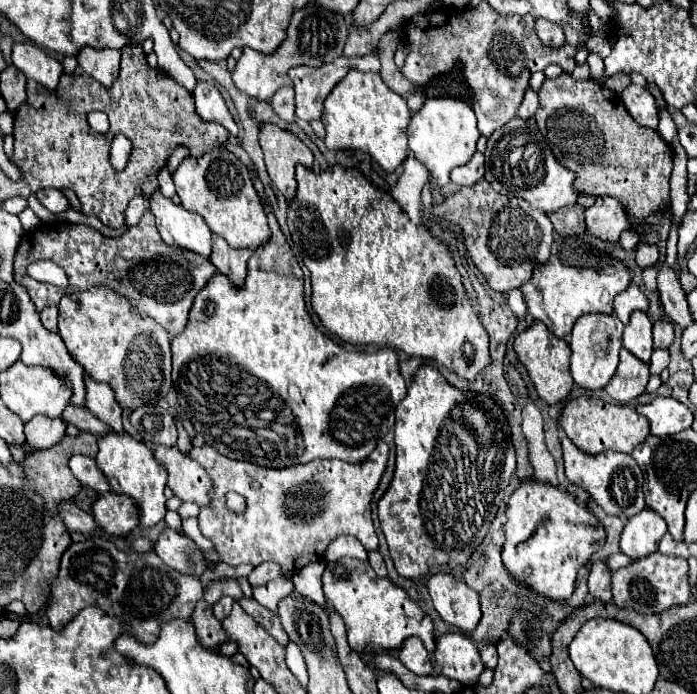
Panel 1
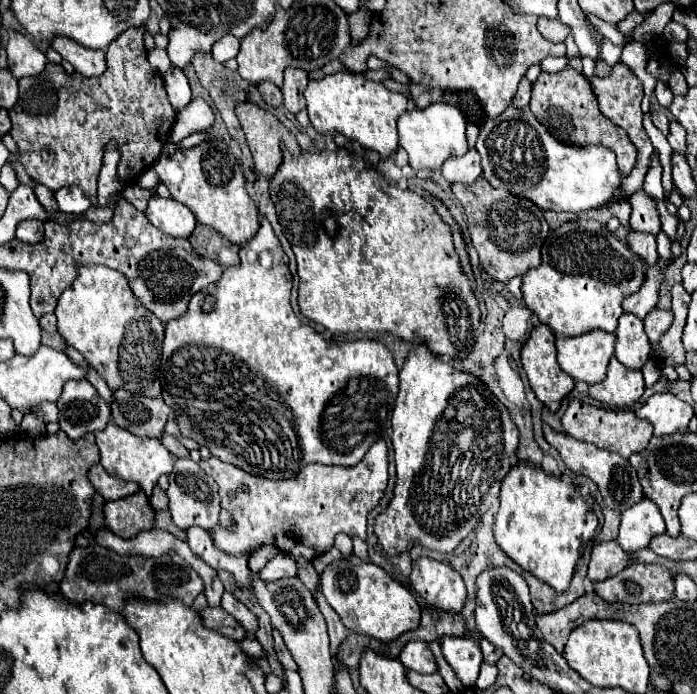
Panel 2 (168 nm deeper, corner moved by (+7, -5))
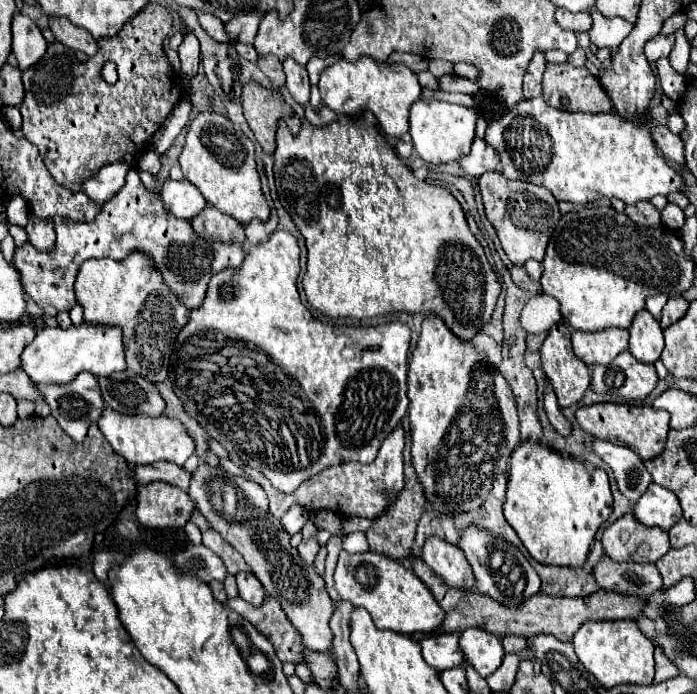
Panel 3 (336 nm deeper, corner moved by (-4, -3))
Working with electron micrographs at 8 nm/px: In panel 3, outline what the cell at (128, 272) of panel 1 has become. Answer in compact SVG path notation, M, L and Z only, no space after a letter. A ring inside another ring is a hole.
M130 168L122 190L100 208L98 216L92 222L80 224L64 216L54 216L54 224L58 234L54 250L40 252L34 246L24 244L22 248L16 248L12 260L14 266L24 274L26 294L44 310L46 316L56 316L58 312L70 312L74 308L74 280L80 264L88 258L124 260L136 250L144 252L164 278L164 284L170 288L170 292L188 310L194 310L202 304L206 286L216 272L238 268L244 260L244 250L240 246L226 242L206 242L192 230L188 222L172 218L172 214L164 210L160 198L152 196L144 188L138 168Z

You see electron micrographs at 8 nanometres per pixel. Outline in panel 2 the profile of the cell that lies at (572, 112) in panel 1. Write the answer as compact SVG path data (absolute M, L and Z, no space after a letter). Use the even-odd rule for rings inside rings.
M561 70L561 72L541 72L539 78L533 82L533 94L531 94L531 112L537 116L541 124L547 126L549 132L553 132L555 138L563 142L573 142L573 144L603 144L609 150L617 154L617 164L623 176L627 176L635 164L637 152L635 146L631 144L627 132L623 132L619 126L615 126L609 118L605 118L599 110L597 98L591 90L589 80L573 70Z

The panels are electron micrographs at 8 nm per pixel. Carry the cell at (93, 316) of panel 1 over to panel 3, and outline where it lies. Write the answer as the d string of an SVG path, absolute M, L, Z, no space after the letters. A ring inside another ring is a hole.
M134 252L120 262L106 258L86 260L78 270L74 292L78 304L84 308L86 322L98 326L118 326L124 332L126 368L130 372L154 384L166 380L170 354L180 328L186 324L188 310L180 306L168 286L160 282L160 276L144 254Z

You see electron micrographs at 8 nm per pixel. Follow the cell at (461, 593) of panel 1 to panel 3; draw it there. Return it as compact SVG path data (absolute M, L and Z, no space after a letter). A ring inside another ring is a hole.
M430 536L420 552L420 560L438 576L444 580L446 586L456 590L472 590L474 588L474 574L468 566L468 560L464 558L464 552L448 544L446 540L440 540L436 536Z

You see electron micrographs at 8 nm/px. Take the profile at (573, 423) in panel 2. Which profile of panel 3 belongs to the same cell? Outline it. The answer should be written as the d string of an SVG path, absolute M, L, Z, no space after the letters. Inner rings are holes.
M612 402L580 406L576 410L576 420L586 434L600 440L608 440L612 444L622 444L634 450L642 460L650 460L662 454L670 430L668 428L670 414L664 410L654 410L652 406L630 406L630 404L612 404Z

